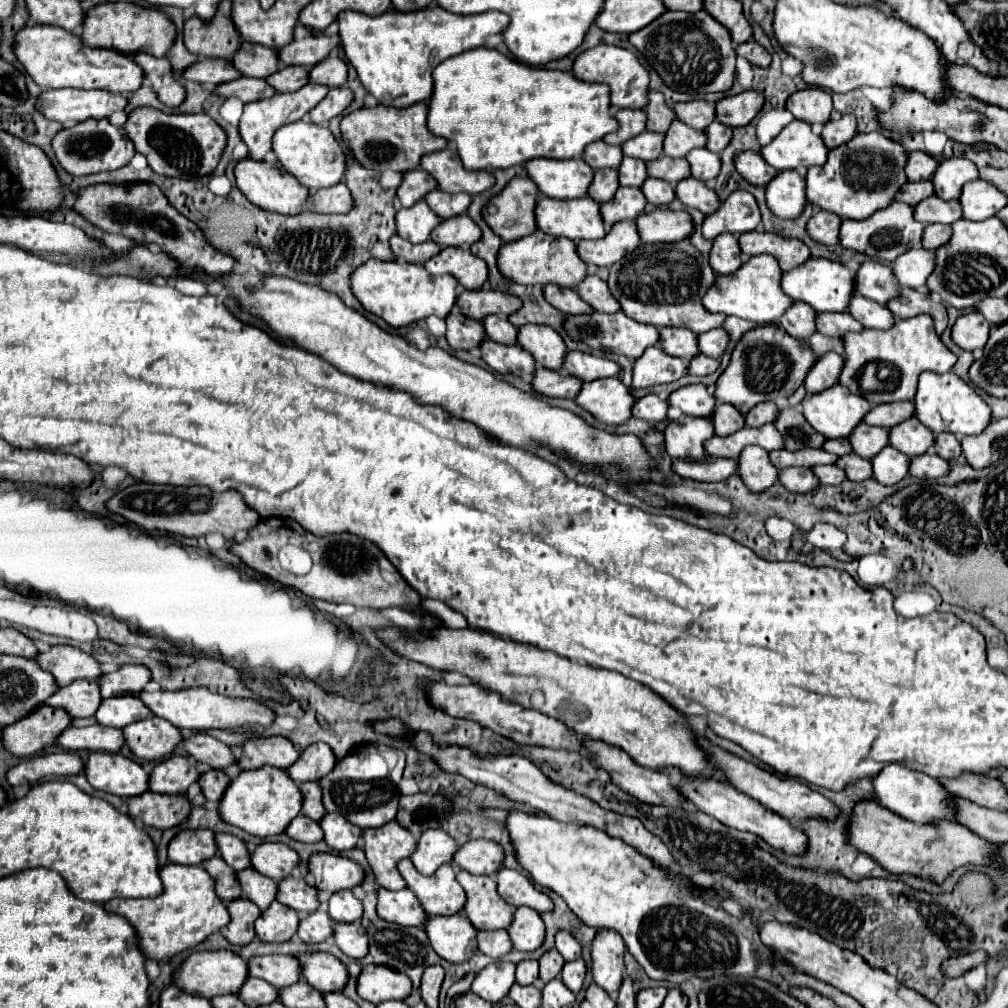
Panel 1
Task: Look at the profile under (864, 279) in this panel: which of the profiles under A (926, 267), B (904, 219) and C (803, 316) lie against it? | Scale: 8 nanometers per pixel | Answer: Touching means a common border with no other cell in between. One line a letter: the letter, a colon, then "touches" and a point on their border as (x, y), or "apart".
A: touches (894, 276)
B: touches (880, 261)
C: apart

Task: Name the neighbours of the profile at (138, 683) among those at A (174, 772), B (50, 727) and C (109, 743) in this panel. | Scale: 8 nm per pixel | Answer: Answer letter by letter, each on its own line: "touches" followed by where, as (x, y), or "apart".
A: apart
B: apart
C: apart

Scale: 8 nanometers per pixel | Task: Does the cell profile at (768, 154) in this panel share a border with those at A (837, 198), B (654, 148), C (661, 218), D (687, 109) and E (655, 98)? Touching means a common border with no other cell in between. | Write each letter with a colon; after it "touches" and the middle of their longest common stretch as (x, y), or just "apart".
A: touches (820, 165)
B: apart
C: apart
D: apart
E: apart

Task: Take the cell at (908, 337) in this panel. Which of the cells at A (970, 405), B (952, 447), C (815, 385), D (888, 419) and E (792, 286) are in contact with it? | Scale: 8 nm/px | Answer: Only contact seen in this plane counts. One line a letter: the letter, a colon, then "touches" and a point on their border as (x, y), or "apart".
A: touches (921, 373)
B: apart
C: touches (842, 368)
D: touches (892, 401)
E: apart

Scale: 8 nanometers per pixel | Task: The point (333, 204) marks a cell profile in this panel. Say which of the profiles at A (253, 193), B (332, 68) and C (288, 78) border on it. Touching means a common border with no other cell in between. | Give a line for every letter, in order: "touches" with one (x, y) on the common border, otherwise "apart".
A: touches (306, 200)
B: apart
C: apart

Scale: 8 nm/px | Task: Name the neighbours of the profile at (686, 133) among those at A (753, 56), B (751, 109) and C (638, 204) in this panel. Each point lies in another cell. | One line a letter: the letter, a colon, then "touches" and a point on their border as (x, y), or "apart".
A: apart
B: apart
C: apart

